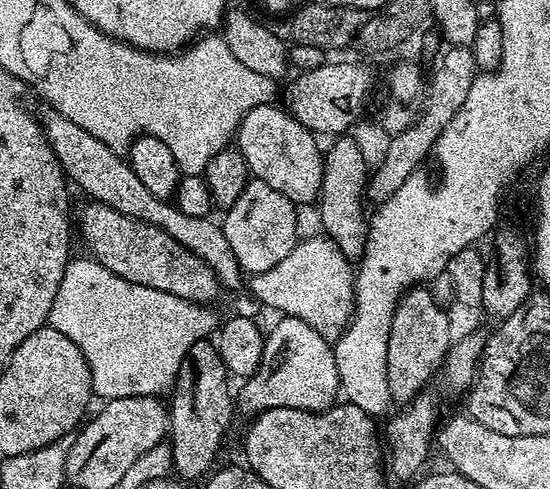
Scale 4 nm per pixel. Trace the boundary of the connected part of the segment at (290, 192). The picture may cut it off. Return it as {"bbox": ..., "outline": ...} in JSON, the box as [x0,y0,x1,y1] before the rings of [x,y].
{"bbox":[235,103,325,205],"outline":[[[275,103],[254,106],[254,110],[250,110],[250,114],[246,114],[246,118],[242,118],[240,129],[236,131],[235,147],[242,154],[242,158],[246,158],[248,171],[255,179],[266,182],[266,186],[274,186],[274,190],[278,190],[278,194],[286,194],[286,198],[290,198],[292,204],[311,205],[322,190],[325,153],[322,151],[322,147],[320,148],[319,142],[316,141],[319,140],[317,133],[313,132],[311,128],[302,126],[302,122],[298,122],[292,117],[291,111],[285,110],[283,107],[281,107],[282,109],[276,107]]]}

